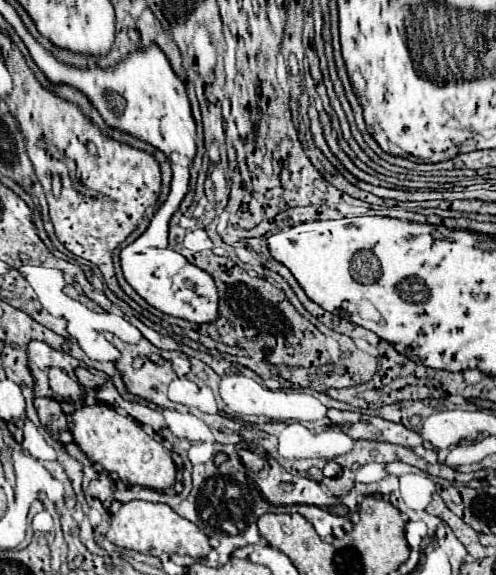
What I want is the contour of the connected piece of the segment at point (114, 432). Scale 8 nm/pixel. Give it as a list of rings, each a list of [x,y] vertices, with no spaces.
[[[95,404],[85,406],[71,414],[71,434],[75,444],[91,458],[101,464],[107,472],[117,472],[119,480],[127,486],[145,486],[153,490],[167,490],[175,482],[175,462],[169,456],[169,450],[159,444],[155,438],[145,434],[141,426],[137,426],[131,418],[119,414],[117,410]]]

